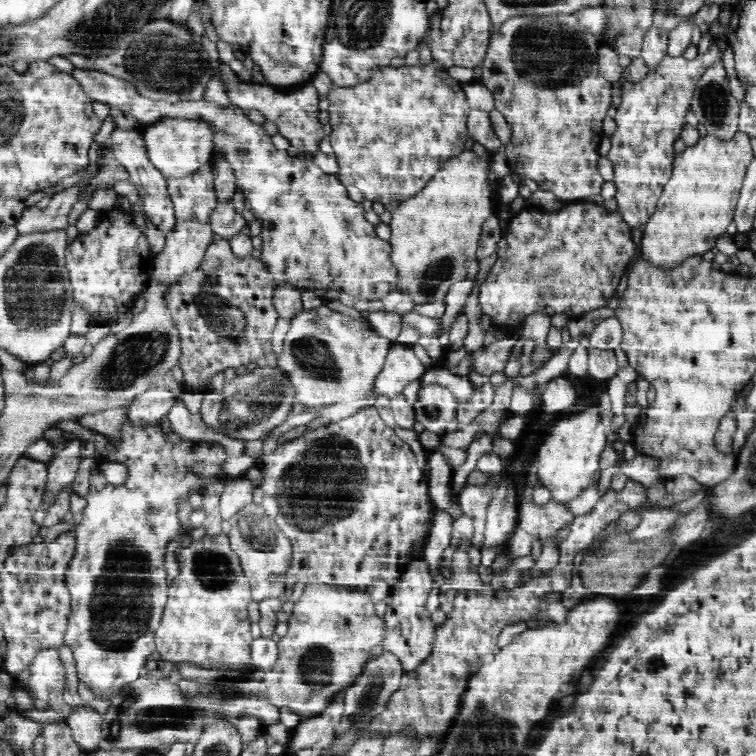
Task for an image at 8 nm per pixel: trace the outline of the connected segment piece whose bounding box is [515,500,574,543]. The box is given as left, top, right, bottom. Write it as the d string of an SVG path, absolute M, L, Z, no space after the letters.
M522 500L517 510L518 520L515 527L538 534L542 543L548 541L548 536L556 534L562 527L568 527L574 519L566 512L564 505L558 502L548 506L537 506L535 503Z

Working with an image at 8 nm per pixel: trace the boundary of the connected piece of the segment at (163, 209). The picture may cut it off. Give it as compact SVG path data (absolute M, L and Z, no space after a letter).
M137 129L134 132L116 130L116 132L112 132L112 139L114 139L114 146L112 146L113 158L123 164L130 173L130 181L139 192L140 203L148 218L156 224L158 230L164 233L174 232L178 217L176 217L176 209L174 209L174 201L172 201L170 189L168 189L168 178L158 168L155 168L154 163L150 160L141 129Z

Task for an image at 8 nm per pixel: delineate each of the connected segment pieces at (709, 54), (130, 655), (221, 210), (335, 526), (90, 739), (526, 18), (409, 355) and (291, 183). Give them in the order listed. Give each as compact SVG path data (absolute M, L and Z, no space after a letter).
M716 17L711 20L708 28L708 48L706 52L696 56L693 60L685 60L680 56L666 54L662 60L649 70L649 74L640 81L625 80L622 90L622 102L616 110L616 130L610 137L611 148L605 159L612 166L612 181L616 185L616 212L623 218L623 221L631 228L644 228L652 213L655 211L659 196L664 186L668 183L672 173L672 161L675 156L674 141L680 138L680 129L686 123L685 115L691 106L691 98L697 80L708 68L724 62L724 46L731 35L731 27L722 18Z
M126 422L122 426L122 434L120 436L120 441L116 442L111 440L116 446L116 451L104 455L103 457L108 457L108 459L118 459L118 461L124 461L130 465L130 476L124 484L119 484L118 486L106 482L101 476L95 474L95 470L92 472L92 477L90 480L90 492L86 494L86 500L88 502L84 512L83 519L78 526L75 528L77 533L77 539L79 540L79 552L77 553L76 559L70 565L70 570L66 574L68 589L71 590L72 598L72 616L70 623L68 624L68 632L66 632L65 644L70 647L72 653L74 653L74 659L77 663L77 674L79 680L84 681L88 684L88 687L96 694L96 696L103 696L104 698L111 698L122 688L123 684L128 684L133 680L136 680L139 675L139 670L145 667L147 662L147 657L150 655L155 647L155 630L160 624L161 614L164 606L164 596L168 594L166 588L169 585L166 582L166 573L164 568L164 555L166 552L166 544L173 540L181 529L179 518L177 517L178 511L178 500L186 498L188 492L192 488L199 488L202 490L203 486L210 479L226 479L222 473L220 473L220 466L226 458L226 452L221 445L217 443L190 443L178 438L172 431L172 434L164 434L161 430L160 425L154 424L154 426L146 426L146 428L134 428Z
M230 197L227 201L220 201L213 208L210 223L217 234L217 238L226 240L242 233L242 230L248 226L246 216L238 209L233 197Z
M376 407L362 408L352 416L329 422L327 427L328 432L348 437L359 450L366 469L366 486L348 516L326 524L318 532L304 532L286 520L274 520L275 529L292 540L294 562L286 576L268 578L274 584L282 584L286 592L259 602L262 620L259 626L264 638L275 636L278 612L290 600L292 586L298 582L344 586L344 590L361 594L370 594L370 586L378 580L396 586L410 562L421 557L435 524L438 508L430 495L426 470L418 466L412 448L382 420Z
M90 702L73 706L66 722L72 729L74 739L85 749L93 752L99 748L104 717Z
M512 13L491 28L488 50L481 63L479 82L495 93L495 109L505 115L512 127L512 138L506 144L511 173L536 181L540 188L553 192L566 203L588 201L592 194L600 193L605 182L596 173L595 162L599 157L598 144L604 135L602 120L612 98L610 81L599 77L597 50L600 45L596 38L586 33L573 13Z
M396 340L386 358L384 370L380 372L376 382L378 394L382 392L393 396L397 392L402 392L408 384L420 382L429 369L430 366L425 366L416 356L412 345Z
M72 68L70 77L80 85L86 97L94 104L103 103L112 107L120 107L125 112L134 114L140 121L141 129L164 117L193 117L204 116L206 119L216 123L216 151L224 149L234 165L237 179L241 180L246 196L246 207L251 208L256 218L263 222L262 237L266 240L262 248L262 261L270 265L270 271L276 275L276 281L290 279L298 283L300 289L316 291L322 296L334 299L335 294L340 291L352 293L362 300L380 300L388 296L390 292L399 289L400 275L398 267L392 259L392 243L380 238L376 232L376 225L366 218L366 210L362 203L354 202L348 195L347 186L338 175L326 174L312 155L300 154L290 156L284 151L272 146L270 135L266 133L262 124L250 121L242 109L234 106L229 110L218 109L218 107L198 101L181 101L177 104L154 103L148 98L142 97L135 86L98 70L88 68Z

